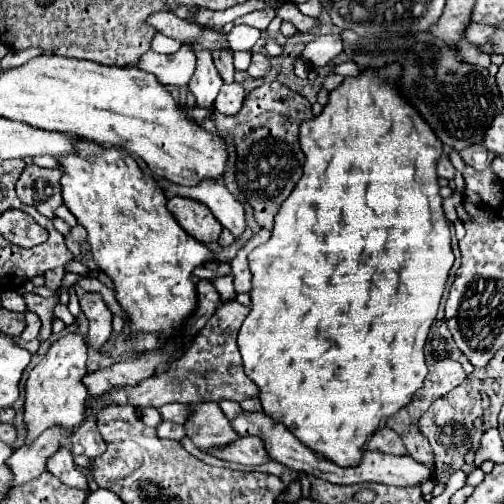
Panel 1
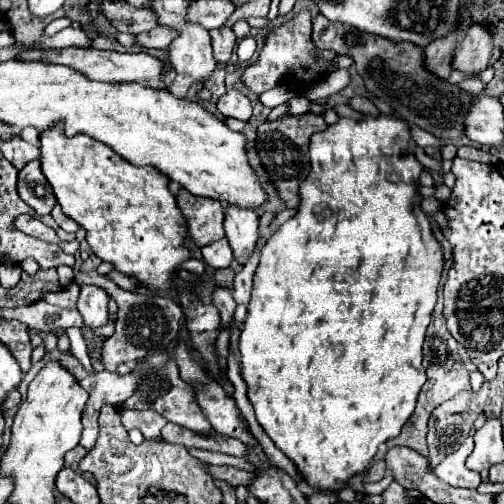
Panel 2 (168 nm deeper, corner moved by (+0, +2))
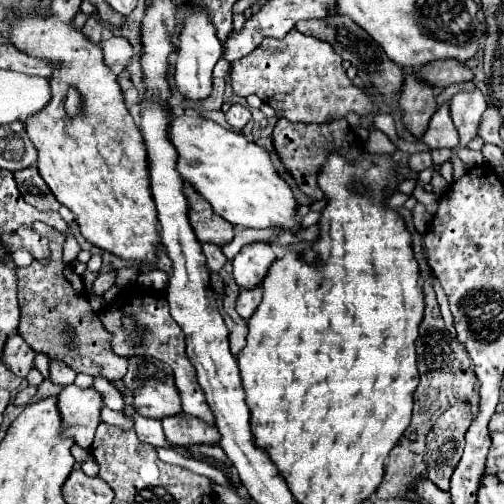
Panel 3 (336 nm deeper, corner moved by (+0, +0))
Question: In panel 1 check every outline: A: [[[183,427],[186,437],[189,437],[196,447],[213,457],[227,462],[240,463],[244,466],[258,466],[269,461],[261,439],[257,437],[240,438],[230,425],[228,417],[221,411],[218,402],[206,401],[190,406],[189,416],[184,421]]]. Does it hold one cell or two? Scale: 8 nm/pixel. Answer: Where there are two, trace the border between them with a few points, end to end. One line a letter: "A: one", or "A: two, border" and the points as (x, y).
A: two, border (240, 438), (219, 447), (205, 447), (202, 450)

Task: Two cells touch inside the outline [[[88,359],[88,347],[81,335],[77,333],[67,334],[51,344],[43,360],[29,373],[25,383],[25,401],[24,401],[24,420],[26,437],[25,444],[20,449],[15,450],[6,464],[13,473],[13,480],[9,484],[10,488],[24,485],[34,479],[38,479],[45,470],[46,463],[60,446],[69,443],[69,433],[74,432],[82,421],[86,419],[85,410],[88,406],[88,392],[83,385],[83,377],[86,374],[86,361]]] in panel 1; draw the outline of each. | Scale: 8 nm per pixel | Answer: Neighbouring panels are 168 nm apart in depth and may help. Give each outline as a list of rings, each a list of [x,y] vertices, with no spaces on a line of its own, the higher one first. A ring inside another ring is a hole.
[[[71,333],[51,344],[43,360],[30,371],[25,383],[24,420],[27,431],[24,445],[34,443],[45,430],[53,427],[72,433],[86,419],[89,396],[82,380],[87,359],[88,347],[83,337]]]
[[[53,427],[45,430],[34,443],[15,450],[6,462],[13,473],[9,487],[14,488],[38,479],[41,473],[47,470],[47,460],[60,446],[67,443],[69,443],[69,433],[63,428]]]

